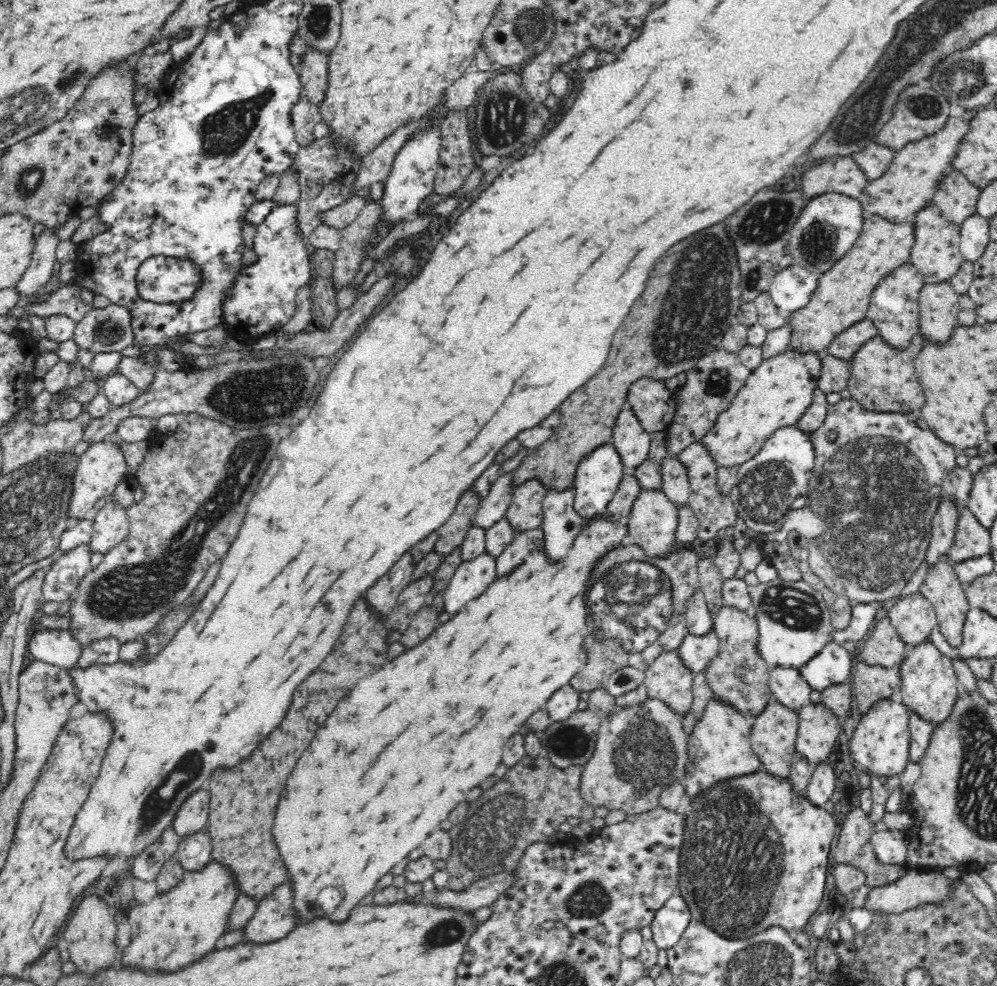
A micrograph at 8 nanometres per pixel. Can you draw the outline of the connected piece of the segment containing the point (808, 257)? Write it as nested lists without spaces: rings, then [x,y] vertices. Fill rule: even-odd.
[[[824,193],[807,200],[788,243],[793,264],[819,274],[830,270],[857,242],[866,216],[859,199],[842,193]]]

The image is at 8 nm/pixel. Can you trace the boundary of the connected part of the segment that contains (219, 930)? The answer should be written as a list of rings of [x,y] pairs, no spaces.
[[[211,861],[197,871],[185,871],[180,882],[170,890],[158,893],[146,904],[136,904],[126,917],[131,926],[132,942],[124,950],[122,962],[144,970],[162,968],[178,970],[200,960],[214,950],[218,938],[226,933],[230,912],[239,895],[234,875],[218,861]]]

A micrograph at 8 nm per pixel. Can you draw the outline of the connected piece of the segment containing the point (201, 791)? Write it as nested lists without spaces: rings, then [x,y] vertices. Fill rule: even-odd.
[[[207,787],[196,789],[183,800],[173,818],[173,828],[180,838],[205,830],[209,819],[210,791]]]

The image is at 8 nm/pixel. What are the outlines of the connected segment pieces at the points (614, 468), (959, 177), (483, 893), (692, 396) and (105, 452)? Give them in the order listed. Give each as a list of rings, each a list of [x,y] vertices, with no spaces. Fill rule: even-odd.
[[[612,442],[594,448],[588,456],[585,456],[576,468],[574,484],[571,487],[574,491],[574,509],[578,511],[578,514],[582,518],[594,518],[596,514],[602,514],[612,500],[626,471],[620,453],[616,451]]]
[[[953,169],[938,186],[931,205],[935,205],[950,223],[960,226],[977,213],[980,192],[981,189],[972,184],[958,169]]]
[[[513,871],[498,873],[477,880],[461,891],[444,888],[432,897],[431,904],[472,913],[482,906],[491,905],[514,881]]]
[[[717,349],[702,356],[694,368],[686,371],[686,382],[675,392],[676,410],[672,422],[667,426],[668,454],[676,456],[684,448],[698,442],[714,428],[722,410],[726,410],[744,386],[751,370],[742,364],[737,353]]]
[[[98,441],[90,444],[78,458],[78,466],[72,476],[72,498],[70,498],[70,506],[68,506],[68,518],[71,519],[71,522],[86,518],[102,502],[110,499],[120,482],[129,481],[130,478],[124,480],[124,476],[127,475],[129,475],[129,467],[124,461],[124,452],[120,443]]]

